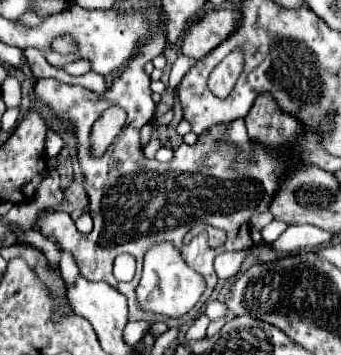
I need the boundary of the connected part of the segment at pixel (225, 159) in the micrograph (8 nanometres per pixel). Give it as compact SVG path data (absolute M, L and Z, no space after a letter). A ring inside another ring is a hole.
M164 27L156 29L156 33L138 49L138 53L134 55L134 59L128 63L128 67L124 69L124 73L114 79L114 85L104 93L104 95L96 95L96 93L88 93L86 89L78 87L78 85L66 85L66 83L60 83L60 81L54 81L54 79L40 79L36 83L36 95L38 99L42 99L44 103L48 103L56 117L64 117L68 121L74 123L74 129L76 129L76 137L78 137L78 157L80 157L80 165L82 165L82 171L84 171L84 187L88 191L88 197L90 197L90 215L94 219L94 229L92 233L88 235L82 235L74 221L70 219L68 213L62 213L62 211L42 211L36 219L36 227L40 229L42 235L46 237L52 237L62 249L68 249L74 253L74 259L80 267L80 275L84 275L86 279L92 279L92 281L106 281L108 285L112 285L114 289L118 289L126 299L128 299L128 319L130 321L148 321L148 323L158 323L158 321L164 321L168 327L182 327L184 323L194 321L201 313L203 306L209 300L217 282L218 277L214 270L214 259L188 259L188 251L184 251L182 245L182 239L186 235L186 231L190 231L194 225L198 223L208 223L212 227L220 227L228 233L228 239L226 243L220 247L220 249L214 249L218 253L222 251L244 251L244 249L252 249L254 247L254 241L250 239L248 235L248 225L250 225L250 217L252 215L258 215L258 213L264 213L270 209L270 197L274 197L274 189L278 189L278 185L282 183L282 169L286 169L290 173L290 167L288 167L288 161L282 161L282 157L270 157L270 153L266 153L266 149L258 149L258 145L250 145L250 137L246 133L242 133L242 119L230 123L230 125L216 125L214 129L208 129L206 133L202 133L202 137L194 143L194 145L180 145L180 149L176 151L178 153L178 169L170 169L170 165L164 165L160 161L150 161L142 155L142 149L140 149L140 127L145 125L154 116L154 109L156 109L156 103L152 101L150 97L150 77L146 75L144 71L144 65L148 61L152 61L156 55L162 53L164 49L164 41L166 41L166 31ZM108 107L122 107L126 109L128 113L128 119L126 119L126 125L122 127L122 131L118 133L116 141L106 149L104 155L96 157L92 155L90 151L90 133L92 133L92 125L96 123L96 119L108 109ZM160 241L172 241L182 253L184 253L184 259L186 263L196 269L200 275L204 275L206 279L206 289L201 295L198 303L180 319L168 319L160 314L150 314L148 312L138 309L138 303L136 303L136 295L134 295L134 287L138 285L140 281L140 269L142 269L142 257L146 253L148 247L152 247L154 243L160 243ZM120 253L130 253L136 257L136 277L130 281L130 283L120 283L114 279L112 275L112 263L114 259L120 255Z

